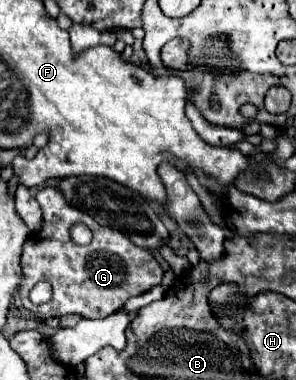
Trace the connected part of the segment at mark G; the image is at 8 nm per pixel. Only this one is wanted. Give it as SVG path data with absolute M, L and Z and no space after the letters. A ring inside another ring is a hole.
M54 187L40 189L36 199L42 207L44 223L38 233L28 237L22 253L24 281L20 283L20 297L26 309L38 313L44 319L64 317L70 313L78 313L86 319L98 319L120 311L130 297L142 295L162 281L164 271L150 251L136 247L120 231L102 227L92 217L70 207ZM74 223L88 225L94 235L90 245L76 245L72 241L70 229ZM38 281L52 283L54 297L46 305L30 305L28 293Z

